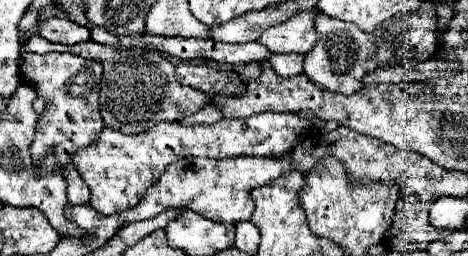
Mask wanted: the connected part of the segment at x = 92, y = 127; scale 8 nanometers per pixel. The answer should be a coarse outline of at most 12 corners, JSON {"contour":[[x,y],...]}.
{"contour":[[21,52],[19,80],[45,102],[33,160],[57,152],[69,204],[89,188],[71,154],[103,130],[101,64]]}

